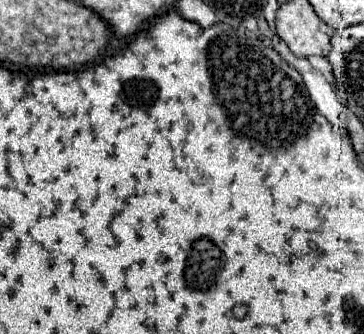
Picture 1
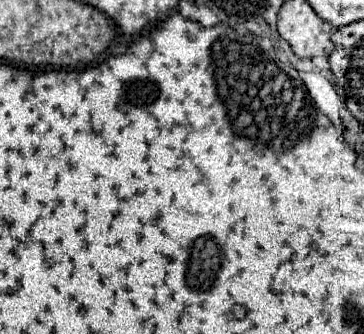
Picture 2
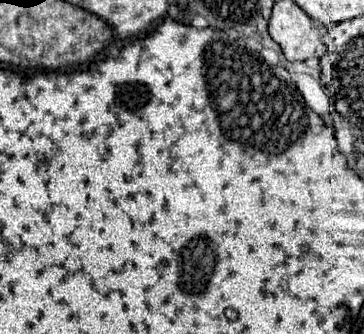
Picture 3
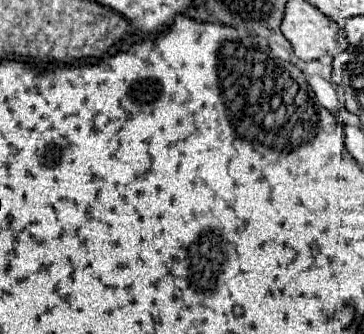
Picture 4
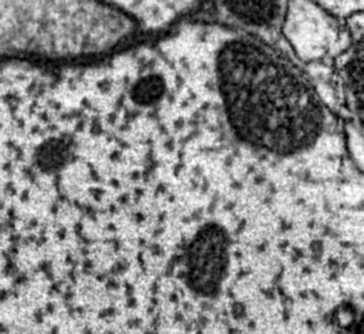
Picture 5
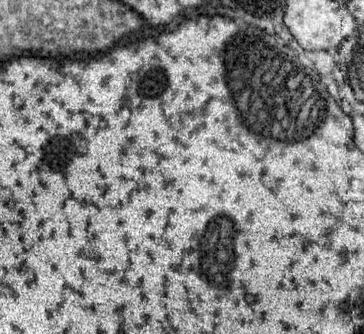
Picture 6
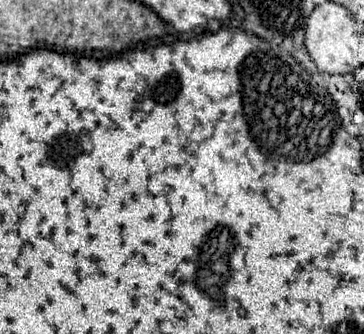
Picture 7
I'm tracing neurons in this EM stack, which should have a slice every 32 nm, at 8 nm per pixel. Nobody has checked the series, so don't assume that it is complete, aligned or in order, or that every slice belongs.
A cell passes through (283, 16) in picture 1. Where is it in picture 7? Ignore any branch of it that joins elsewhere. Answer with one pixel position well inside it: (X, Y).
(337, 44)

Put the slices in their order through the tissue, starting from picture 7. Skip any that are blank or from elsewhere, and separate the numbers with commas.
7, 6, 5, 4, 3, 2, 1

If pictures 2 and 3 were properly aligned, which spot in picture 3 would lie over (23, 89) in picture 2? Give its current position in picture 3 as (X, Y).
(13, 94)

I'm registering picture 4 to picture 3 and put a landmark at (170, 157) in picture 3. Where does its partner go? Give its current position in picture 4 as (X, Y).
(179, 154)

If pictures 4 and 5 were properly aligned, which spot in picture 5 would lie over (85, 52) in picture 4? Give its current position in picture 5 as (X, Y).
(85, 52)

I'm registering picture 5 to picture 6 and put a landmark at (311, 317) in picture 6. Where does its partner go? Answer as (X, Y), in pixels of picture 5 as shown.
(298, 329)

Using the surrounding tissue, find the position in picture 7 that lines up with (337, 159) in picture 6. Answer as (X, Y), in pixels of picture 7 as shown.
(342, 183)

